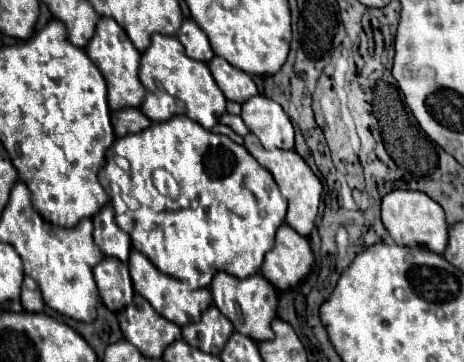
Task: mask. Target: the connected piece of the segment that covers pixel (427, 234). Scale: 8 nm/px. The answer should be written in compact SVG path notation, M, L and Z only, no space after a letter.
M393 190L383 198L381 204L383 212L383 226L391 240L399 246L425 246L429 252L443 254L447 248L447 220L443 208L425 196L423 192L413 190Z

